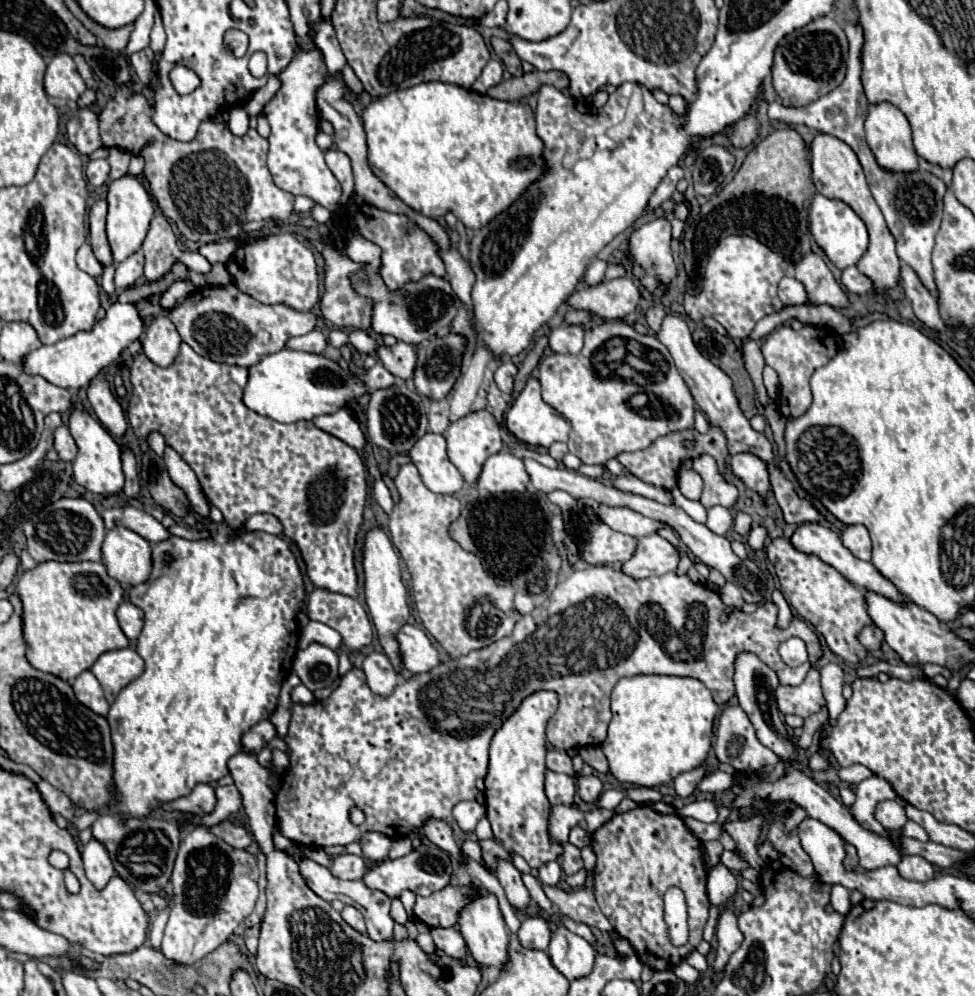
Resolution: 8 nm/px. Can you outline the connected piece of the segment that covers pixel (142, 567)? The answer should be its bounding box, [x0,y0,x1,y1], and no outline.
[103,526,151,584]

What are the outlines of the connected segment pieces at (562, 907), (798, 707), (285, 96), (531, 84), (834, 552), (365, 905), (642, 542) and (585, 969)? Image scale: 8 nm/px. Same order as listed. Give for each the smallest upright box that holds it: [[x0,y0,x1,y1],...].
[[541,874,621,938],[777,668,825,718],[263,46,341,210],[487,70,569,102],[789,522,905,604],[299,860,393,940],[623,534,681,578],[547,926,595,980]]

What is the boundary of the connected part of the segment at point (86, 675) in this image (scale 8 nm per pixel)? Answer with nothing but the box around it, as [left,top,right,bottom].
[73,670,109,716]

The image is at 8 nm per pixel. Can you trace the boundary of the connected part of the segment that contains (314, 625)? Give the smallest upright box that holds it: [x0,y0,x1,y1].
[299,622,341,650]

